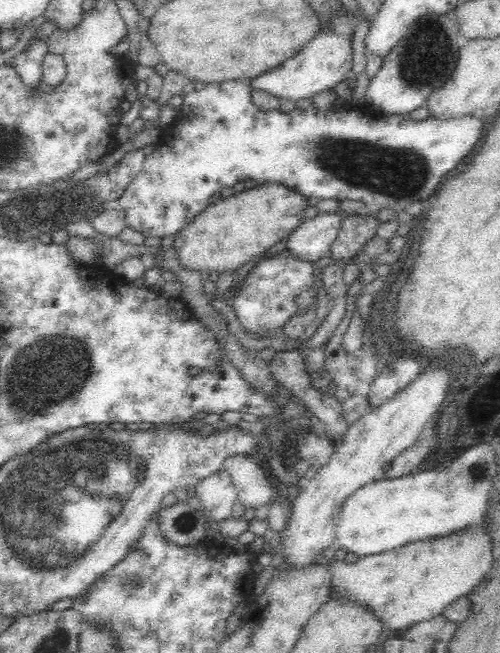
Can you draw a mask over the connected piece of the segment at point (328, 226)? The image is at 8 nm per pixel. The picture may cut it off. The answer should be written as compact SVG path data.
M319 214L315 218L306 218L298 225L286 240L285 249L290 259L314 263L326 257L330 242L338 232L339 214Z

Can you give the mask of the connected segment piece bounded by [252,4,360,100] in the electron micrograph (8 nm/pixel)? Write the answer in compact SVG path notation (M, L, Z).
M338 4L334 10L330 10L330 14L326 14L326 18L318 20L318 30L300 46L296 54L282 60L272 70L255 76L252 79L253 88L267 90L280 98L298 100L298 98L315 96L320 91L332 89L338 82L354 79L355 75L352 73L354 46L352 44L354 44L354 32L359 23L358 9Z

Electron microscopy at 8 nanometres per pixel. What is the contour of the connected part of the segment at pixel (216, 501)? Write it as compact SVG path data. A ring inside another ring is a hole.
M222 470L214 472L214 474L207 476L200 482L197 482L195 486L196 497L204 507L210 521L219 523L233 518L232 510L234 510L234 504L236 504L236 500L238 499L238 490L236 490L236 486L232 484L228 473Z

